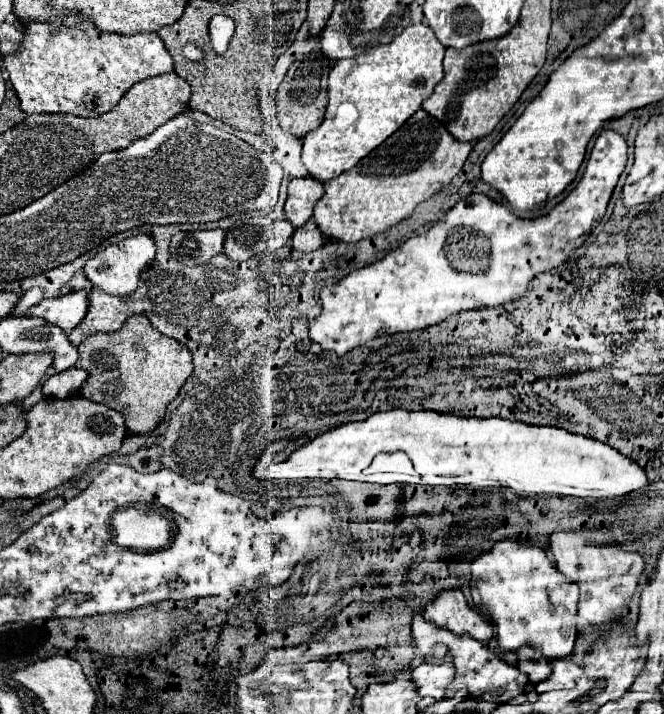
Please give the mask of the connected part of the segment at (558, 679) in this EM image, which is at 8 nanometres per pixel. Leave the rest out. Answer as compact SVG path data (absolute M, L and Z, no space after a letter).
M559 660L559 662L553 664L551 680L537 684L535 690L537 690L537 694L545 694L545 692L551 692L551 690L557 690L557 688L559 690L565 690L565 688L571 690L579 676L581 676L581 668L579 666L575 666L575 664L567 662L567 660Z

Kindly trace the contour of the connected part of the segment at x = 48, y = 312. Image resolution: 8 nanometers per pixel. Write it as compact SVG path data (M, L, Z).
M69 292L65 296L41 300L37 306L27 310L27 316L39 316L47 322L63 328L65 332L73 330L87 310L87 298L81 292Z

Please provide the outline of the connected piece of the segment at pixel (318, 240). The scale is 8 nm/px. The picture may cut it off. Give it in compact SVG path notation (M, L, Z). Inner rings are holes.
M309 220L305 226L295 230L295 234L291 238L291 244L299 252L313 252L313 250L323 246L323 234L317 228L317 224L313 220Z

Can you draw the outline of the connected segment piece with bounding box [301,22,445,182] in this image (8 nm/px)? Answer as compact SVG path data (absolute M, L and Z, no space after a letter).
M421 22L421 24L407 26L389 44L381 44L365 54L337 62L329 74L327 112L325 112L323 124L303 138L301 160L309 170L309 174L319 182L327 182L339 176L341 172L353 168L361 158L365 158L381 142L385 142L395 130L399 130L403 122L409 116L413 116L421 108L421 104L433 94L435 84L441 82L443 56L445 56L445 46L441 46L433 30L425 22Z

